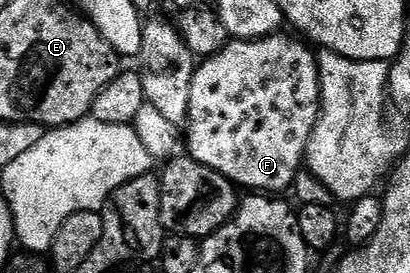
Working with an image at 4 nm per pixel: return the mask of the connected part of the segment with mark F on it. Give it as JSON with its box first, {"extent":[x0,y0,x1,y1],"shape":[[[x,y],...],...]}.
{"extent":[183,33,321,196],"shape":[[[285,33],[268,34],[265,38],[252,38],[251,40],[243,40],[242,38],[231,40],[219,52],[215,52],[211,57],[204,59],[194,69],[191,76],[189,121],[183,127],[183,146],[189,149],[186,150],[188,157],[193,158],[199,164],[207,164],[207,168],[219,172],[238,188],[246,186],[244,188],[246,191],[264,192],[270,196],[277,196],[285,192],[281,190],[287,189],[296,180],[297,173],[303,170],[305,149],[321,111],[321,81],[319,80],[319,68],[317,67],[317,54],[300,37],[294,36],[292,33],[289,33],[290,35]]]}

